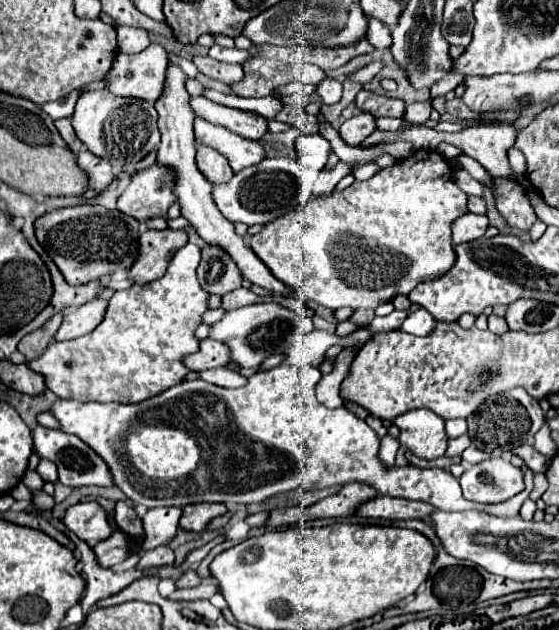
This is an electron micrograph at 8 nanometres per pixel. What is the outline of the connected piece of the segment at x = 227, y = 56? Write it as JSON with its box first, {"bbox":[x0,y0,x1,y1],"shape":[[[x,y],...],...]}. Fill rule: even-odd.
{"bbox":[209,46,251,63],"shape":[[[213,46],[209,50],[209,56],[221,62],[243,63],[251,58],[247,50],[239,50],[237,48],[223,48],[223,46]]]}

